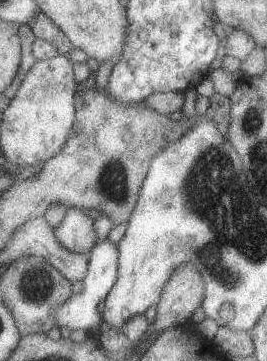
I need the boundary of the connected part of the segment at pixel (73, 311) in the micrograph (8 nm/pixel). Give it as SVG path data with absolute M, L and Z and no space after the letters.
M108 238L96 242L89 254L89 264L87 276L83 280L83 290L80 293L73 293L71 298L63 306L56 308L56 319L60 328L81 329L91 331L95 326L103 325L103 311L99 306L111 292L113 285L119 278L119 244L111 242Z

